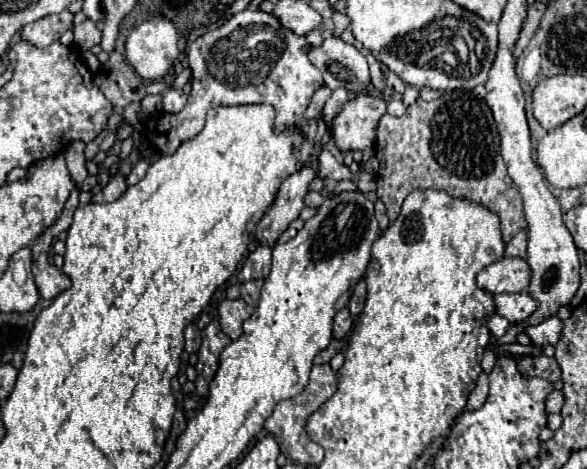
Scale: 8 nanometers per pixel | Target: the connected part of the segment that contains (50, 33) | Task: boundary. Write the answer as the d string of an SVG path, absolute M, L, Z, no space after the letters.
M49 16L49 18L41 18L41 20L33 22L33 24L23 26L23 28L21 28L21 40L33 44L35 48L45 48L45 46L49 46L51 42L59 40L59 36L61 36L61 32L63 32L63 28L53 28L53 26L51 26L51 24L55 24L55 22L61 22L61 18L51 18L51 16Z

